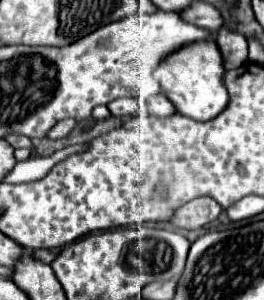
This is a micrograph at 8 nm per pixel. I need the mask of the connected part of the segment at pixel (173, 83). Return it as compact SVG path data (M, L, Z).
M197 43L195 47L183 47L175 55L169 55L155 71L165 97L175 103L175 109L195 121L211 121L229 105L229 91L225 87L223 55L217 43Z

